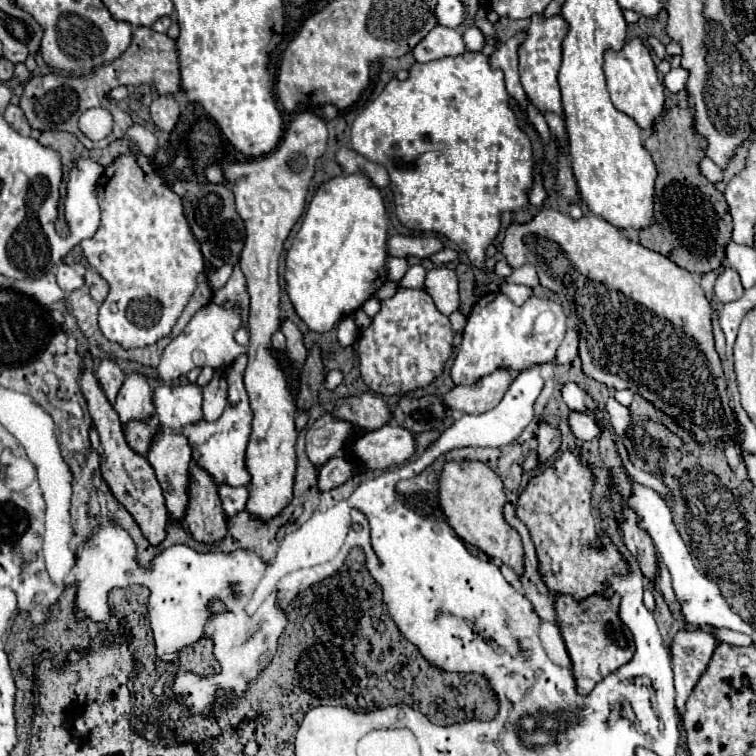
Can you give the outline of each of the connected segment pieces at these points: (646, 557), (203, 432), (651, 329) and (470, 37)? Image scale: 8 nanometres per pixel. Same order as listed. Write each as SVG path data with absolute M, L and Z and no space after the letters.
M625 512L625 522L621 526L623 540L633 558L637 560L641 572L649 580L657 580L659 574L659 562L657 562L657 550L653 548L653 542L649 536L637 526L637 516L633 512Z
M241 354L233 364L227 366L225 378L229 384L227 390L227 406L223 414L215 422L199 420L193 424L187 424L181 428L181 434L189 438L189 444L193 448L193 460L197 466L201 466L217 486L229 484L229 486L247 486L249 484L249 472L245 470L245 448L249 442L253 412L249 406L249 396L243 384L243 372L247 366L247 356Z
M539 208L539 212L525 224L511 222L505 230L501 252L511 268L533 264L543 288L563 292L567 296L575 328L579 332L579 356L587 376L615 390L635 390L653 402L655 408L667 412L681 426L689 428L699 442L723 444L731 432L737 442L741 440L735 414L729 406L721 360L713 344L713 310L693 274L679 268L665 256L627 240L613 224L595 214L575 220L553 208Z
M469 24L469 28L463 30L463 42L467 52L481 52L485 46L485 38L475 24Z

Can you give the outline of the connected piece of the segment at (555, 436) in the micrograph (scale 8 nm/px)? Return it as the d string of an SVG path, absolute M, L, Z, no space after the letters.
M539 424L537 442L539 442L539 446L537 446L539 464L545 464L559 450L559 446L561 446L561 434L559 434L557 428L553 428L549 424Z

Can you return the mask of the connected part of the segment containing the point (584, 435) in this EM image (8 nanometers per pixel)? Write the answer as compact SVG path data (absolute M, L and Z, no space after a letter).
M571 410L569 416L567 416L567 424L571 428L571 432L581 440L593 440L599 436L599 428L597 428L597 422L593 416L589 416L587 412L575 412Z

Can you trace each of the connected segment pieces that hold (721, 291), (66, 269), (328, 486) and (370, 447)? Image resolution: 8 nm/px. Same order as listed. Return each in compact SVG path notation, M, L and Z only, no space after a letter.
M725 266L715 280L715 296L721 302L729 302L729 300L737 300L741 292L743 292L743 286L739 282L739 274L731 266Z
M63 262L57 266L55 276L57 276L57 284L59 284L59 288L65 290L65 292L73 292L73 290L77 290L77 288L81 288L81 286L85 284L83 276L81 276L77 270L73 270L71 266L63 264Z
M335 456L319 468L317 486L321 492L329 492L341 484L345 484L353 476L351 464L343 456Z
M387 424L377 430L365 432L353 444L353 454L369 470L385 470L403 464L415 452L415 438L397 424Z

